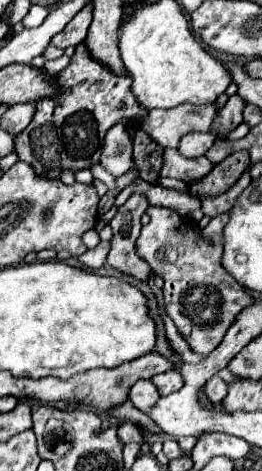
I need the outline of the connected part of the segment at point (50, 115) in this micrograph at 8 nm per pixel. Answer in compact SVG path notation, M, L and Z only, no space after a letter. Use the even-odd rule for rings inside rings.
M82 43L76 47L72 63L60 73L58 81L60 93L52 99L40 99L34 119L16 137L18 159L28 163L38 177L46 179L58 179L64 169L80 171L94 167L100 161L104 135L112 125L120 121L142 122L148 114L130 91L132 77L116 77L104 65L96 65Z

